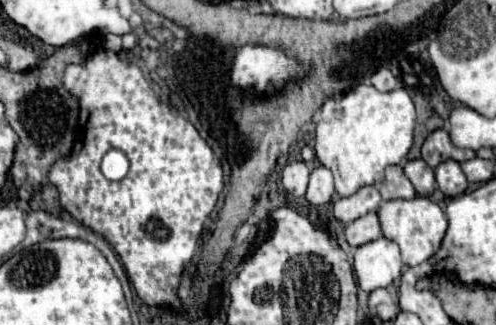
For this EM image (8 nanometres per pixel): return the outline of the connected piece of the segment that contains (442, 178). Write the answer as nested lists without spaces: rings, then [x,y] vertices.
[[[453,159],[449,161],[443,161],[437,169],[435,169],[435,179],[437,179],[437,185],[439,189],[449,195],[449,197],[455,197],[455,195],[461,195],[465,193],[467,189],[467,177],[463,175],[461,171],[461,165]]]

